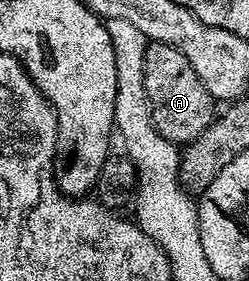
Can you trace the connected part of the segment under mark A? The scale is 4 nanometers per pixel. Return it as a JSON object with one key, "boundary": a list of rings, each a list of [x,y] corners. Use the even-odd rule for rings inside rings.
{"boundary":[[[150,42],[145,48],[143,61],[143,85],[147,89],[147,101],[151,105],[151,117],[155,129],[167,141],[178,145],[186,145],[195,141],[197,137],[215,118],[215,100],[211,93],[199,81],[199,73],[175,49],[166,43]]]}

